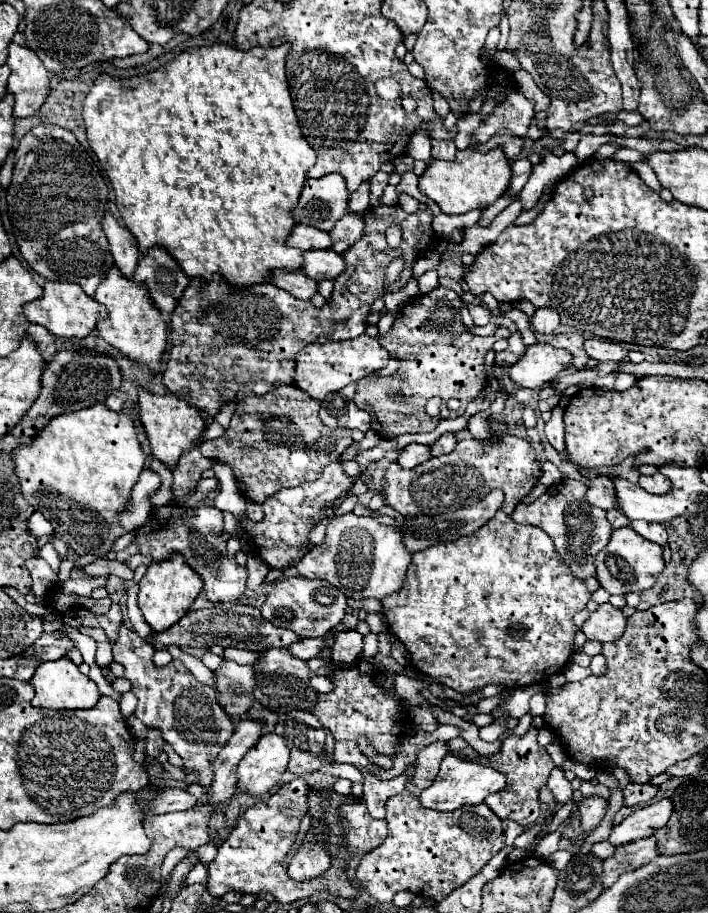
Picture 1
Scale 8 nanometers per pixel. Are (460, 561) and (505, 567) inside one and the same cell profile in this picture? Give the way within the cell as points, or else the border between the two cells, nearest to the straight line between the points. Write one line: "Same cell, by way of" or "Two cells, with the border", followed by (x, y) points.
Same cell, by way of (483, 563)

